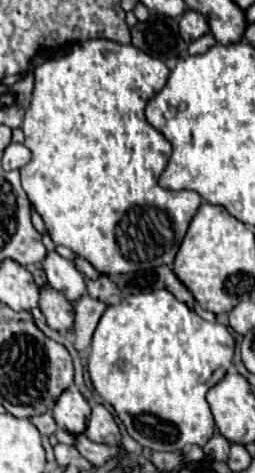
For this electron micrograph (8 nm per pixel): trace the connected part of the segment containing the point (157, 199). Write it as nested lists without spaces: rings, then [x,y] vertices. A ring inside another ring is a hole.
[[[89,39],[89,41],[77,43],[69,55],[45,61],[43,65],[35,67],[35,71],[33,71],[35,85],[33,85],[33,93],[31,93],[31,105],[23,117],[23,127],[21,127],[25,133],[25,147],[31,149],[33,157],[21,169],[21,185],[23,185],[29,201],[35,205],[35,209],[43,217],[53,243],[69,247],[75,255],[79,255],[81,259],[87,259],[103,275],[133,273],[139,269],[153,269],[159,265],[171,267],[175,253],[187,233],[187,227],[201,205],[201,197],[195,191],[169,191],[169,189],[159,187],[159,175],[163,173],[163,169],[171,157],[171,145],[157,129],[153,129],[147,123],[143,111],[145,111],[147,101],[159,89],[163,89],[163,85],[167,83],[167,75],[169,75],[169,69],[161,59],[155,59],[155,57],[143,53],[141,49],[137,49],[133,45],[121,45],[121,43],[115,43],[109,39]]]

